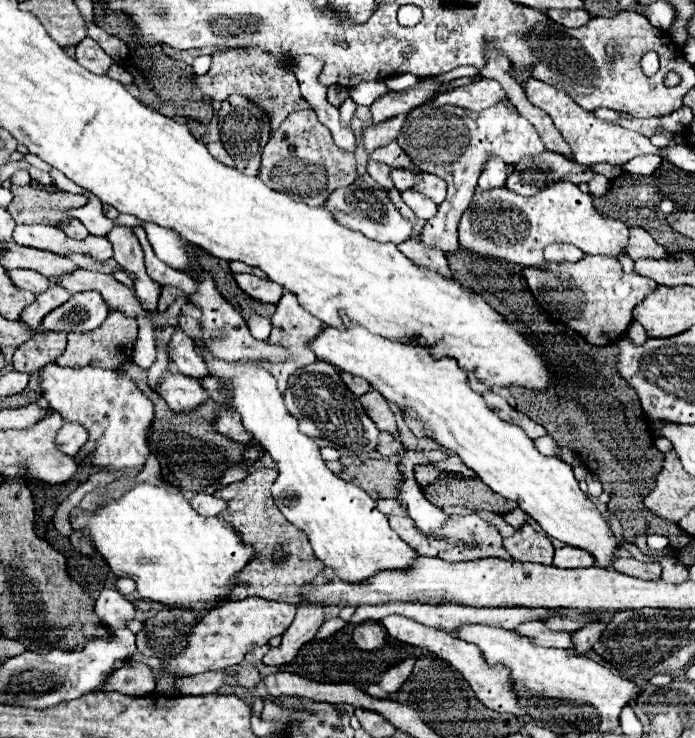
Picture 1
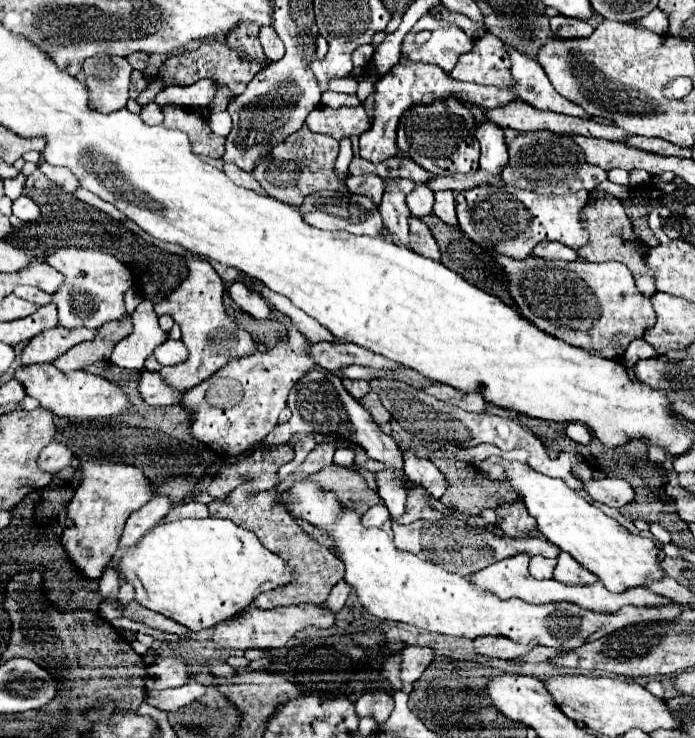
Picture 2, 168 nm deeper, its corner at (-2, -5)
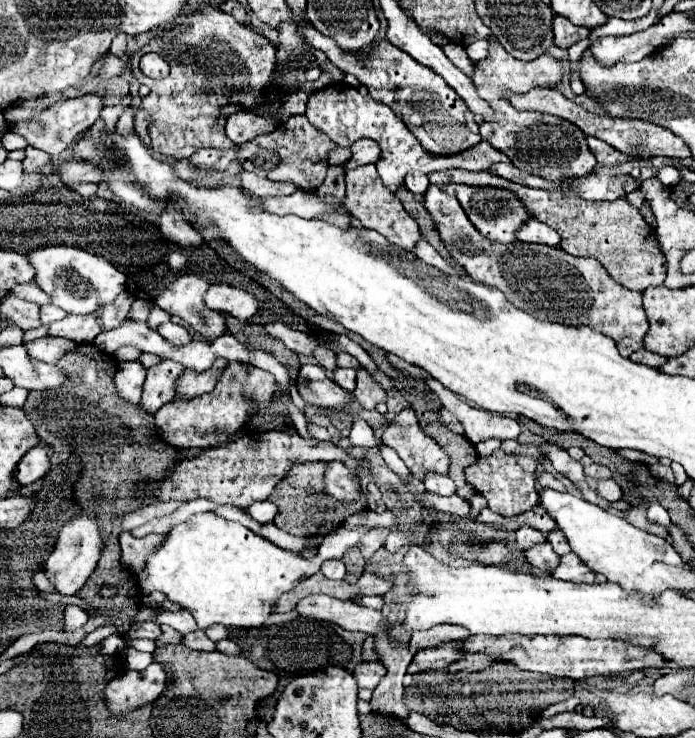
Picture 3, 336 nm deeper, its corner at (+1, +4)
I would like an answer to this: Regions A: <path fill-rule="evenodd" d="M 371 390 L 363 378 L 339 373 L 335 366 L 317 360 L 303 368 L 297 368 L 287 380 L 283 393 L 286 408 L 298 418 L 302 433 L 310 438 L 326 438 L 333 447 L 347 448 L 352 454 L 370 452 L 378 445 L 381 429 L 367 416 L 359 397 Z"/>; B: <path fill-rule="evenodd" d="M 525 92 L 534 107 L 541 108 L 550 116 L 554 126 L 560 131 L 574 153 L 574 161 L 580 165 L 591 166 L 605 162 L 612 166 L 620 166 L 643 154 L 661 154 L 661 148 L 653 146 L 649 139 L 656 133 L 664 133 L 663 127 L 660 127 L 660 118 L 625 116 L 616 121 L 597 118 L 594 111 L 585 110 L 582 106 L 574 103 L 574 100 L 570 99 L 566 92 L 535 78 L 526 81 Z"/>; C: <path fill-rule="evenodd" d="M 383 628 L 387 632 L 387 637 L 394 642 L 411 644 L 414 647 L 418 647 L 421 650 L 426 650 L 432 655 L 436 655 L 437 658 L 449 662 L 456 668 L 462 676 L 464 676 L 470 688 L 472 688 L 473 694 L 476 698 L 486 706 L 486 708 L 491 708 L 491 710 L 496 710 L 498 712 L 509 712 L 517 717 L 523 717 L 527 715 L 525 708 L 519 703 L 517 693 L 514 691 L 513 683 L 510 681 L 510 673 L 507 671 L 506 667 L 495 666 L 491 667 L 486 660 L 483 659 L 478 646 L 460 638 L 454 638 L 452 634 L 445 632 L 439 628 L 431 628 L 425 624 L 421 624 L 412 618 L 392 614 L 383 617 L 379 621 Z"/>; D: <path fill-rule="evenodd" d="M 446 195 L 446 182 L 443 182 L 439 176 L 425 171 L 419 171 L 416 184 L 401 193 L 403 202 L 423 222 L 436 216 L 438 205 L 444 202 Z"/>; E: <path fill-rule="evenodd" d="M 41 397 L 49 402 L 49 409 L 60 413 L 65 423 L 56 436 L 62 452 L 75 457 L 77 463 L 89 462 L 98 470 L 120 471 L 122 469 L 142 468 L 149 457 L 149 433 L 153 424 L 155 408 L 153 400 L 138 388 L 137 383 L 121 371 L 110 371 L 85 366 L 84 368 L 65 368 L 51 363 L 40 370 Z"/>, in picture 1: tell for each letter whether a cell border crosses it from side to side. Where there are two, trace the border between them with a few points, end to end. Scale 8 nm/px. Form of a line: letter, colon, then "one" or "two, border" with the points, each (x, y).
A: two, border (340, 373), (339, 376), (343, 383), (358, 397)
B: two, border (614, 122), (637, 131), (648, 138)
C: one
D: two, border (410, 190), (421, 192), (437, 205)
E: two, border (65, 422), (76, 421), (80, 423), (88, 434), (86, 441), (75, 456)

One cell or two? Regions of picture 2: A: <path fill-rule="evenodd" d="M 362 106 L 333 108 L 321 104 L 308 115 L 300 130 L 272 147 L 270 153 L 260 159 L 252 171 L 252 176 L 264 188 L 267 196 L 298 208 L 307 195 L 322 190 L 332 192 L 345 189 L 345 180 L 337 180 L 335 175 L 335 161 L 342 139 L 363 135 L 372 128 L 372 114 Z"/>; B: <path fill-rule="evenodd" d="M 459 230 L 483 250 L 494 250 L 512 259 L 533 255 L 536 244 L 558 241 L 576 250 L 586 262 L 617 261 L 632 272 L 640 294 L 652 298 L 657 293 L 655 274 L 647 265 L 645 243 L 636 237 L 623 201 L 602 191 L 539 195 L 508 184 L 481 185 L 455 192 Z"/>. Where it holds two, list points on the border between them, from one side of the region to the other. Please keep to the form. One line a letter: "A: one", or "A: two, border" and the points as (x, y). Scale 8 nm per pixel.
A: two, border (304, 124), (313, 132), (327, 134), (338, 142)
B: two, border (588, 192), (584, 204), (578, 213), (579, 223), (587, 233), (588, 239), (576, 250)

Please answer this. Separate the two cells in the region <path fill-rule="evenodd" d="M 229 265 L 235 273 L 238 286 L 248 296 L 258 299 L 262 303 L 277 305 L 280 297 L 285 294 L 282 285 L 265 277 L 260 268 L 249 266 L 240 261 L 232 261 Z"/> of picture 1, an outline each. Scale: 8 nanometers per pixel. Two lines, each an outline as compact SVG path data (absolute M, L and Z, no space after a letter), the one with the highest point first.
M232 261L229 263L229 265L230 265L230 269L232 269L234 273L250 273L250 274L255 274L255 276L265 277L263 271L261 271L260 268L249 266L244 262Z
M235 273L235 279L244 293L262 303L277 305L280 297L285 294L285 289L281 284L267 277L259 277L250 273Z

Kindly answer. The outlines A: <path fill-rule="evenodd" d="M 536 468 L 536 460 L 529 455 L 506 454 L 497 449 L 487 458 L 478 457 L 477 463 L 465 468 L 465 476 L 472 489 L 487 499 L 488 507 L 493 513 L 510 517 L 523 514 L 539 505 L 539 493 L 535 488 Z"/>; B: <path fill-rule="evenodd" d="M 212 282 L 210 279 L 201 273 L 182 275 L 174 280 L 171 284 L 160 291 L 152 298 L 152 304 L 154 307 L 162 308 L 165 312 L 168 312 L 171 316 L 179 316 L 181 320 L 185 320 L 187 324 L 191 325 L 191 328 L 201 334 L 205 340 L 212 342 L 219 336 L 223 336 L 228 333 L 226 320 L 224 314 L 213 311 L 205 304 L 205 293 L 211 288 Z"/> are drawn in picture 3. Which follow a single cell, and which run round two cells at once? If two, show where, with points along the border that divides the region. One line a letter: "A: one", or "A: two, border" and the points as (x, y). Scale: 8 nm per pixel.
A: one
B: one

